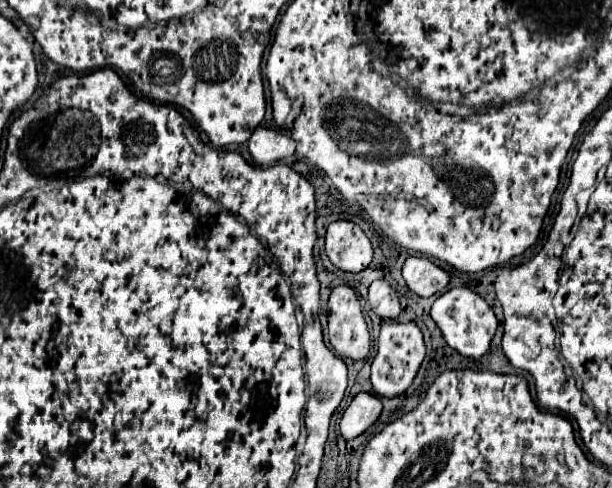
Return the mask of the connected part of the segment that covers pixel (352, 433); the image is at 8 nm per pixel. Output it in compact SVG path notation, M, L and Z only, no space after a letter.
M357 393L341 417L343 439L355 439L381 415L381 399L371 393Z

